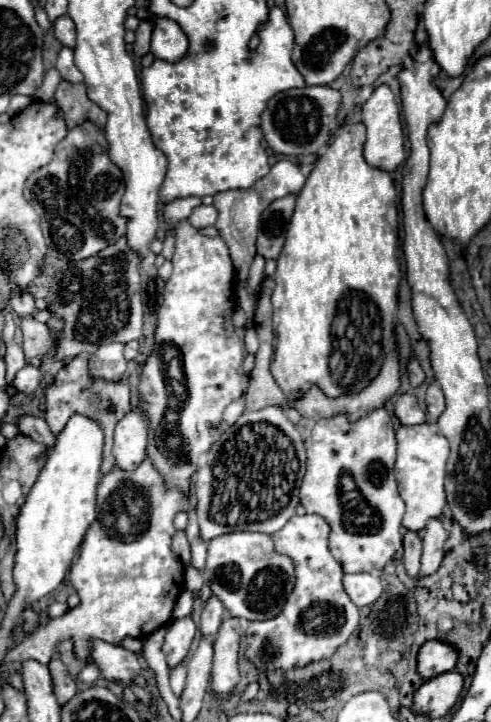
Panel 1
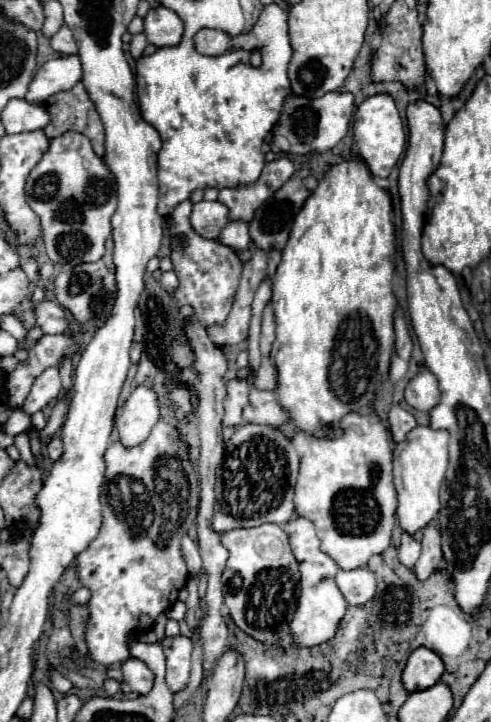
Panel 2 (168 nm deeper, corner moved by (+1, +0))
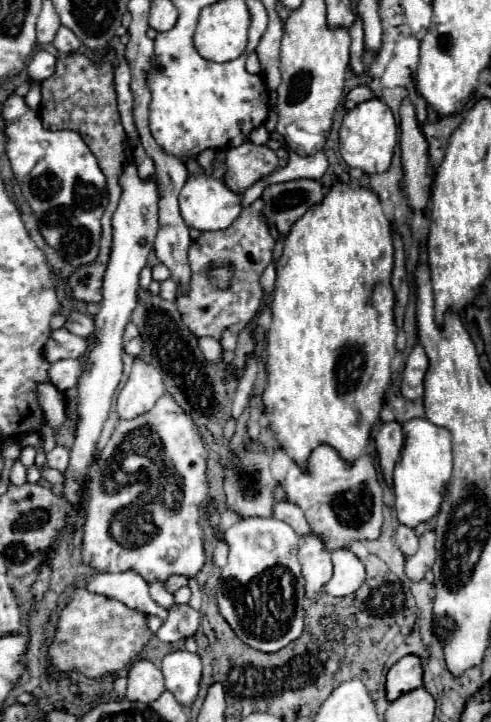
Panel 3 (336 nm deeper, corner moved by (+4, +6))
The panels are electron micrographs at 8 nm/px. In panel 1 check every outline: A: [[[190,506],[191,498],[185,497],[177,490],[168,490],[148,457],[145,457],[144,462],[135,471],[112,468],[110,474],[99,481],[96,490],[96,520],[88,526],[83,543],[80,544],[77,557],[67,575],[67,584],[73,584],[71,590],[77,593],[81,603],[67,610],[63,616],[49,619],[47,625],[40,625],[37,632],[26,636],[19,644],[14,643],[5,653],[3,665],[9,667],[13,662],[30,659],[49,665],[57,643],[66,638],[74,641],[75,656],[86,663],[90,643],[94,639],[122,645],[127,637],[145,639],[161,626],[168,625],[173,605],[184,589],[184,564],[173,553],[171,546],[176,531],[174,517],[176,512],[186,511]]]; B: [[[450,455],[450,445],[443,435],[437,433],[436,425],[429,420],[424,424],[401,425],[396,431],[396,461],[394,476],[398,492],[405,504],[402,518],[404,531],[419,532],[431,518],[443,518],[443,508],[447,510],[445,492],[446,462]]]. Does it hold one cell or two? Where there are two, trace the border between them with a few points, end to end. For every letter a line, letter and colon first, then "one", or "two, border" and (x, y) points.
A: one
B: one

